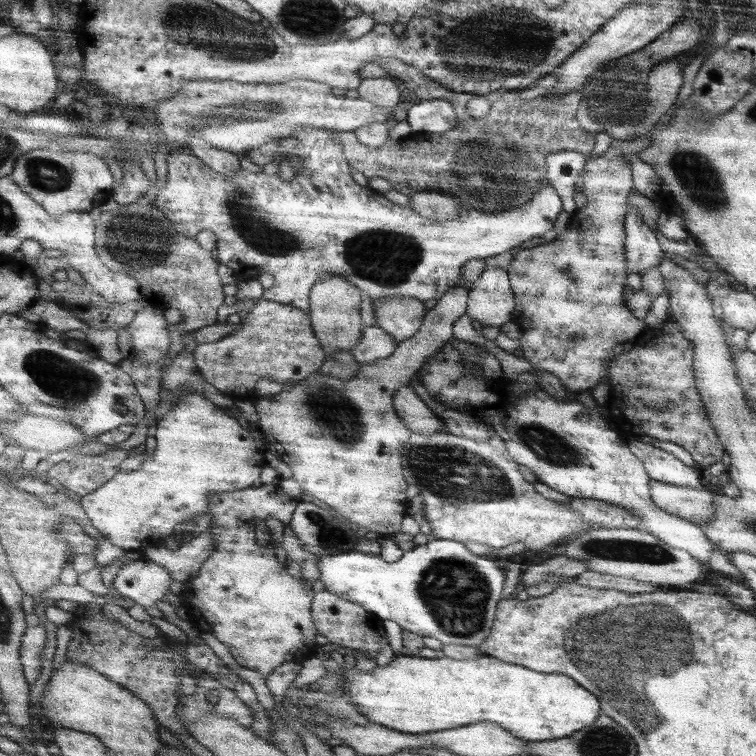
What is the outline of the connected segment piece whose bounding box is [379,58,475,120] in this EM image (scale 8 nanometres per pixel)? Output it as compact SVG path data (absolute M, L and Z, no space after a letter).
M389 58L389 60L383 60L379 64L385 66L393 74L393 78L401 78L407 84L407 88L417 94L419 100L449 100L455 106L457 118L467 120L467 102L471 98L475 98L475 94L451 92L449 88L445 88L445 84L435 82L433 78L419 72L415 66L405 64L405 62L397 60L397 58Z

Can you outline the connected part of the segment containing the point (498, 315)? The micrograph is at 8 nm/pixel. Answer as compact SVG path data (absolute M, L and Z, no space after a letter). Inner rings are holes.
M487 268L483 276L469 290L469 310L467 316L477 320L481 326L501 328L513 322L519 310L519 300L511 284L511 274L505 268Z

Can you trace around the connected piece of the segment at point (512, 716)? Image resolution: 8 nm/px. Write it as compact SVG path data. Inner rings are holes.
M487 654L477 660L395 656L387 666L375 666L371 672L343 662L335 680L347 686L345 696L351 696L373 724L415 736L487 722L503 726L523 742L549 742L573 736L601 716L599 700L569 676L535 672Z

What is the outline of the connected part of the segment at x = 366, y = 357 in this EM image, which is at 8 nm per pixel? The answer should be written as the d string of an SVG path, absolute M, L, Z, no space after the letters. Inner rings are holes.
M365 326L363 340L359 346L351 350L351 354L361 364L369 364L369 362L377 362L377 360L393 356L397 348L399 348L397 340L387 330L383 330L381 326L373 326L373 328Z

